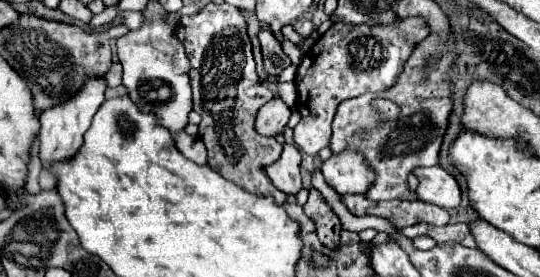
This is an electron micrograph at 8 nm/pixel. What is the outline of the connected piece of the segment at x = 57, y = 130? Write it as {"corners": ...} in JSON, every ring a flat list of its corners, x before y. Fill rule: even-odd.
{"corners":[[91,76,91,78,87,78,81,84,81,88,69,100,65,100,61,104,55,104,53,108,49,108,49,110,45,110,41,114,41,162,43,162,43,172,39,176,41,190,43,190,43,186,47,186,47,188,53,188,55,186,53,176,45,170,45,166,51,160,67,160,81,146,83,134,89,130,91,120,93,120,95,112,99,110,99,104,105,100,105,90,107,90,105,78]]}

